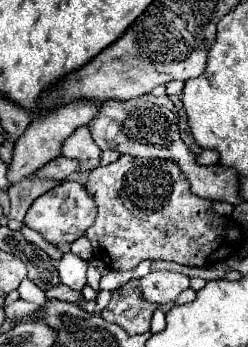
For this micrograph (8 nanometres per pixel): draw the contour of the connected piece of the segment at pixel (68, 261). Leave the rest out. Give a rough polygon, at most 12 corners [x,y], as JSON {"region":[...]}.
{"region":[[66,252],[58,272],[62,284],[80,292],[86,284],[86,262]]}

